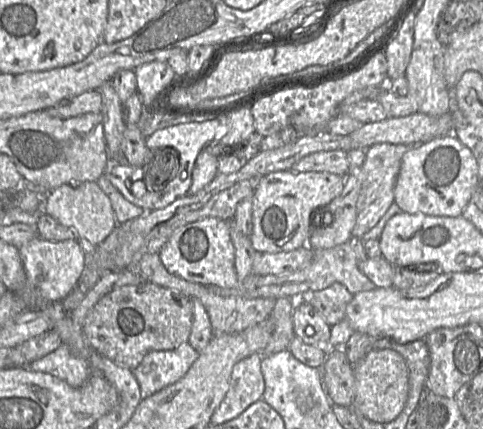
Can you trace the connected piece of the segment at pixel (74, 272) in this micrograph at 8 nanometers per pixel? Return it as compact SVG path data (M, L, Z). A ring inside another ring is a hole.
M38 236L18 249L29 284L36 287L47 302L62 302L75 288L86 265L86 245L78 239L50 241Z

